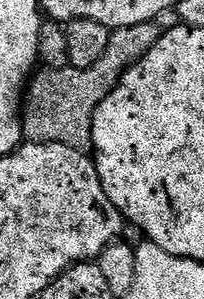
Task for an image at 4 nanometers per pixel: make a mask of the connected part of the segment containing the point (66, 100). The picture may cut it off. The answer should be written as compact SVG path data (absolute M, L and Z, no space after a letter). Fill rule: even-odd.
M155 21L137 23L133 27L121 27L112 32L109 47L97 63L88 69L43 69L32 76L23 98L23 135L28 142L44 145L61 143L84 151L92 148L93 121L97 107L123 78L123 72L130 69L143 54L156 45L161 36Z

